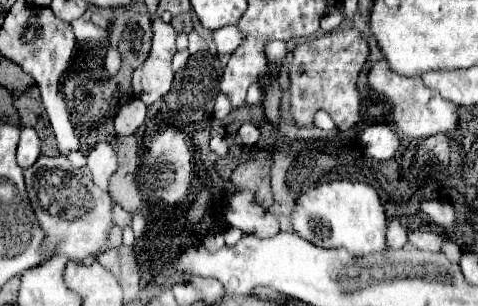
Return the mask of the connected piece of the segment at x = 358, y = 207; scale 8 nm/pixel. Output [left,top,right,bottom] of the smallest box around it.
[293,181,387,257]

